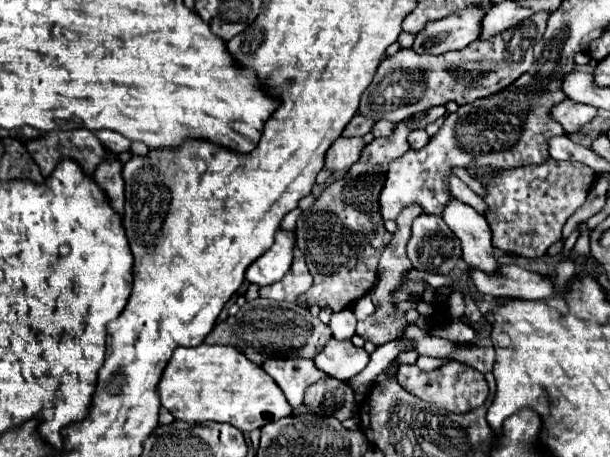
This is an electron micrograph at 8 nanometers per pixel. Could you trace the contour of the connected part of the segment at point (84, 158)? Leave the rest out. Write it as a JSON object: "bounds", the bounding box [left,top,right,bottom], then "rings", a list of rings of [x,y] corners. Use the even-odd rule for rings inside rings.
{"bounds":[26,129,108,177],"rings":[[[86,129],[52,131],[42,135],[40,139],[28,141],[26,149],[38,163],[44,177],[50,177],[64,157],[74,159],[82,167],[82,171],[86,171],[86,175],[94,177],[96,167],[108,155],[98,137]]]}

